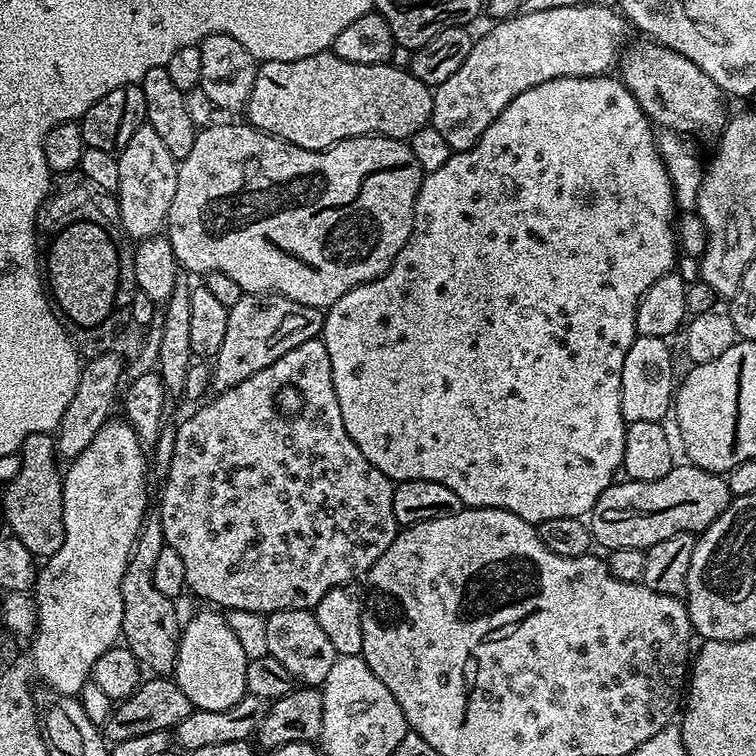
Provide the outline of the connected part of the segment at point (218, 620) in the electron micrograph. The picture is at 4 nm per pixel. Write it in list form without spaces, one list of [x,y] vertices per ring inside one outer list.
[[[208,611],[212,612],[200,612],[183,625],[174,679],[182,694],[190,698],[193,709],[230,710],[230,706],[234,706],[234,702],[241,700],[248,691],[246,666],[249,658],[227,619],[219,611]]]

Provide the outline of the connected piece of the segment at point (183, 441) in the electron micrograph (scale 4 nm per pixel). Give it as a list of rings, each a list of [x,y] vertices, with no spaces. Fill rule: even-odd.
[[[323,339],[307,340],[302,342],[302,346],[294,346],[294,350],[282,354],[282,358],[266,366],[266,370],[258,370],[258,374],[246,378],[246,382],[238,382],[238,386],[228,388],[211,398],[213,400],[209,404],[201,403],[199,405],[201,408],[193,416],[188,416],[184,421],[176,424],[174,454],[170,460],[168,473],[162,480],[164,489],[160,492],[158,517],[164,531],[164,542],[167,547],[178,550],[182,566],[186,566],[187,591],[209,600],[212,603],[209,605],[220,610],[267,614],[295,608],[315,609],[319,600],[330,590],[367,577],[374,562],[378,562],[378,558],[386,554],[390,542],[394,542],[398,531],[392,501],[394,481],[372,465],[364,457],[362,450],[354,446],[350,434],[346,434],[346,426],[342,426],[342,410],[338,406],[338,394],[334,394],[330,354],[326,354]]]

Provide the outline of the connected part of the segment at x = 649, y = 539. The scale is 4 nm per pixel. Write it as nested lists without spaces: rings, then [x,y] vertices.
[[[691,462],[677,463],[662,478],[656,481],[636,481],[625,479],[625,484],[613,482],[596,500],[590,513],[592,539],[604,550],[614,548],[642,548],[647,550],[658,542],[670,538],[676,532],[699,534],[706,531],[712,523],[728,508],[728,501],[733,494],[728,488],[727,479],[723,475],[707,472],[697,468]]]

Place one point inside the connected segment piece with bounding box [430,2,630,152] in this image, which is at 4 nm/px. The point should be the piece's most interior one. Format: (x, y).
(524, 50)

